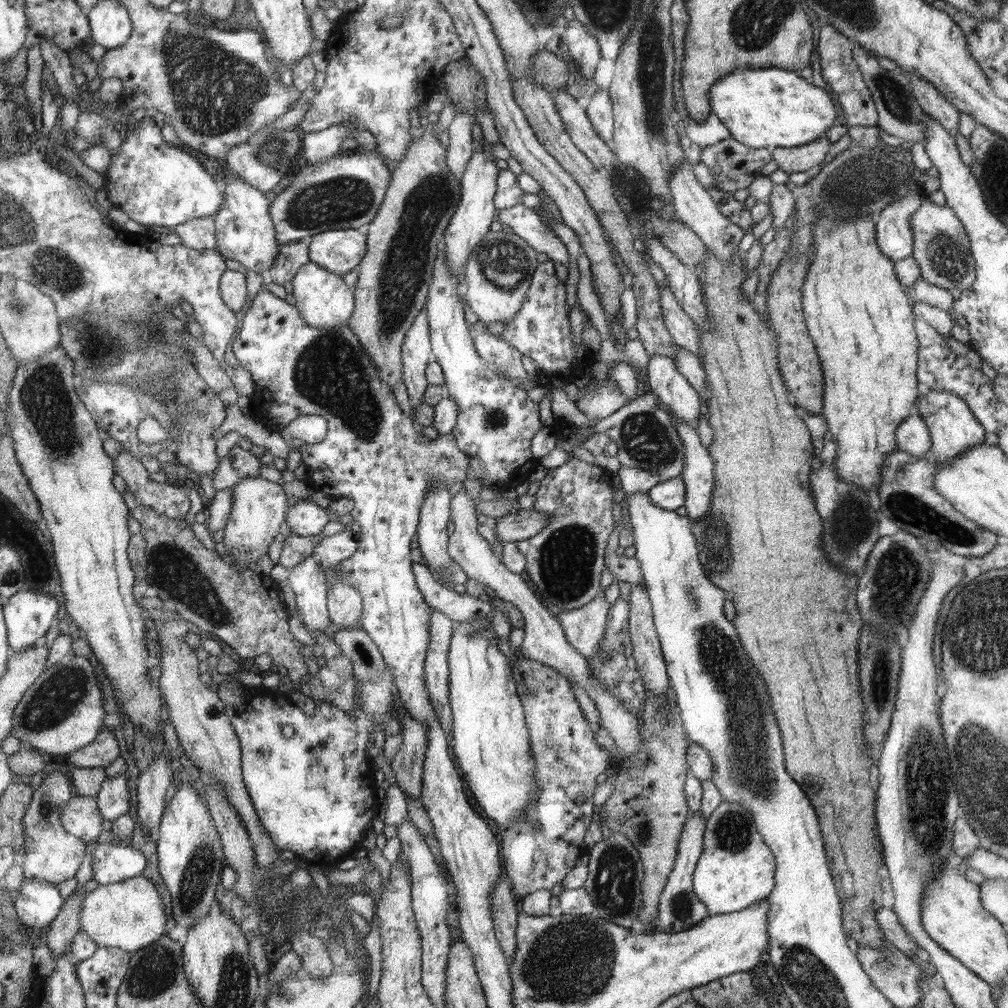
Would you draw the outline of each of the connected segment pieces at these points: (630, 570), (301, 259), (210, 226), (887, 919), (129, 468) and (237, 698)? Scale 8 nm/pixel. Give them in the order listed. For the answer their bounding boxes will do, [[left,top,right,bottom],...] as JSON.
[[606,523,644,587],[261,237,311,286],[172,216,218,249],[876,906,928,961],[115,448,190,519],[217,666,403,871]]

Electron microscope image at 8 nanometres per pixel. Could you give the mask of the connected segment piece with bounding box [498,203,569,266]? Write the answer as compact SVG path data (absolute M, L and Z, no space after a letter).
M522 203L510 208L498 210L498 220L503 226L510 226L512 233L531 243L538 251L544 252L554 262L561 262L567 266L569 254L564 243L555 235L533 208Z

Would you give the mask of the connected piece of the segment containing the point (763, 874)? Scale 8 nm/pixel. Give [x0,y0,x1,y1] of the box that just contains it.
[693,800,775,913]

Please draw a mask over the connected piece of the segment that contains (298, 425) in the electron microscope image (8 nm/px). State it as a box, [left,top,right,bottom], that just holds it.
[280,414,329,445]

